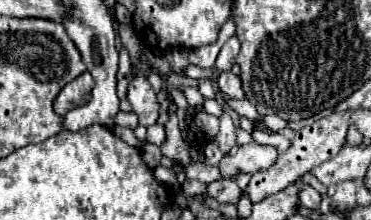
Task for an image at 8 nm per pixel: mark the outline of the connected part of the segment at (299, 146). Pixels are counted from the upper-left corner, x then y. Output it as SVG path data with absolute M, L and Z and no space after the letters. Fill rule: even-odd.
M332 112L330 116L316 120L314 124L302 128L300 132L296 132L296 136L292 138L292 146L278 156L278 162L274 162L274 166L270 166L270 170L260 170L256 174L252 174L252 180L248 184L248 194L252 198L252 202L260 202L262 198L268 198L276 192L286 190L286 186L292 186L300 180L302 174L310 172L314 166L326 162L328 158L332 158L334 154L338 154L338 150L344 146L346 142L346 132L348 132L348 112Z

